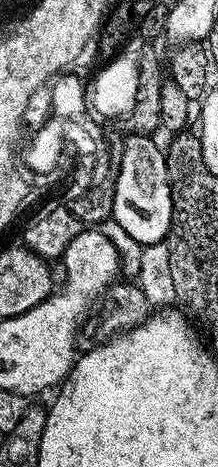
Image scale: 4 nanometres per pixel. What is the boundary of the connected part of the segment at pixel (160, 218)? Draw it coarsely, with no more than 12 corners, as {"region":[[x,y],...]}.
{"region":[[124,140],[112,220],[145,249],[173,224],[165,152]]}

